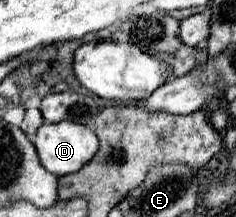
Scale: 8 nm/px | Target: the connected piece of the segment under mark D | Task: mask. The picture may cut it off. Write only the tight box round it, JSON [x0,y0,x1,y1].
[33,122,99,176]

